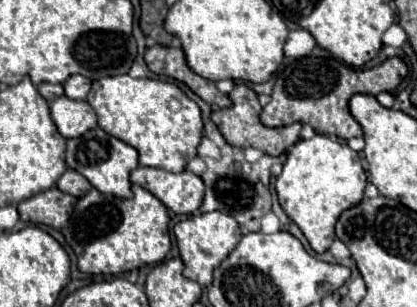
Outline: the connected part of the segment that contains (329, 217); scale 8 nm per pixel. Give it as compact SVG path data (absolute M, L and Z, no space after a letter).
M315 135L313 139L301 139L291 147L275 189L281 207L291 221L299 225L313 251L325 253L335 241L335 223L339 215L363 199L365 185L367 175L359 153L347 143L339 143L327 135Z

